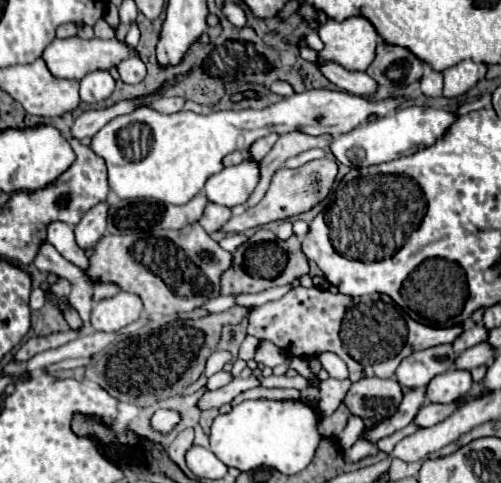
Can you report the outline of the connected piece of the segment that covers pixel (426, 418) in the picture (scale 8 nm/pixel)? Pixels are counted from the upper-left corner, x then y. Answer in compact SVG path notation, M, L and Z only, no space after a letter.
M426 402L418 410L414 424L418 424L420 428L430 428L430 426L442 422L444 418L448 418L452 410L454 410L454 404L430 404L430 402Z

